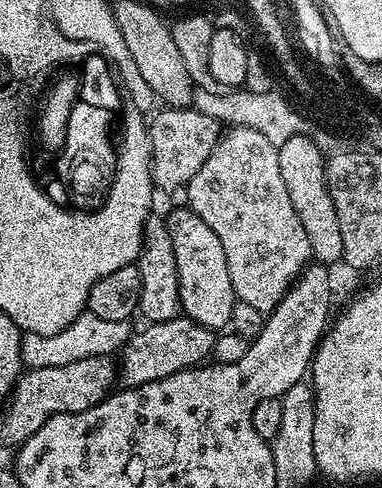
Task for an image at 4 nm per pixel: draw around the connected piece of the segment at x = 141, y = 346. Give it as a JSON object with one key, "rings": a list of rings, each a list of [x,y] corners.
{"rings":[[[179,314],[168,322],[147,323],[142,327],[146,328],[139,332],[137,329],[120,349],[120,359],[116,364],[118,380],[127,388],[139,388],[148,382],[168,378],[180,370],[199,367],[211,359],[215,333],[185,314]]]}

